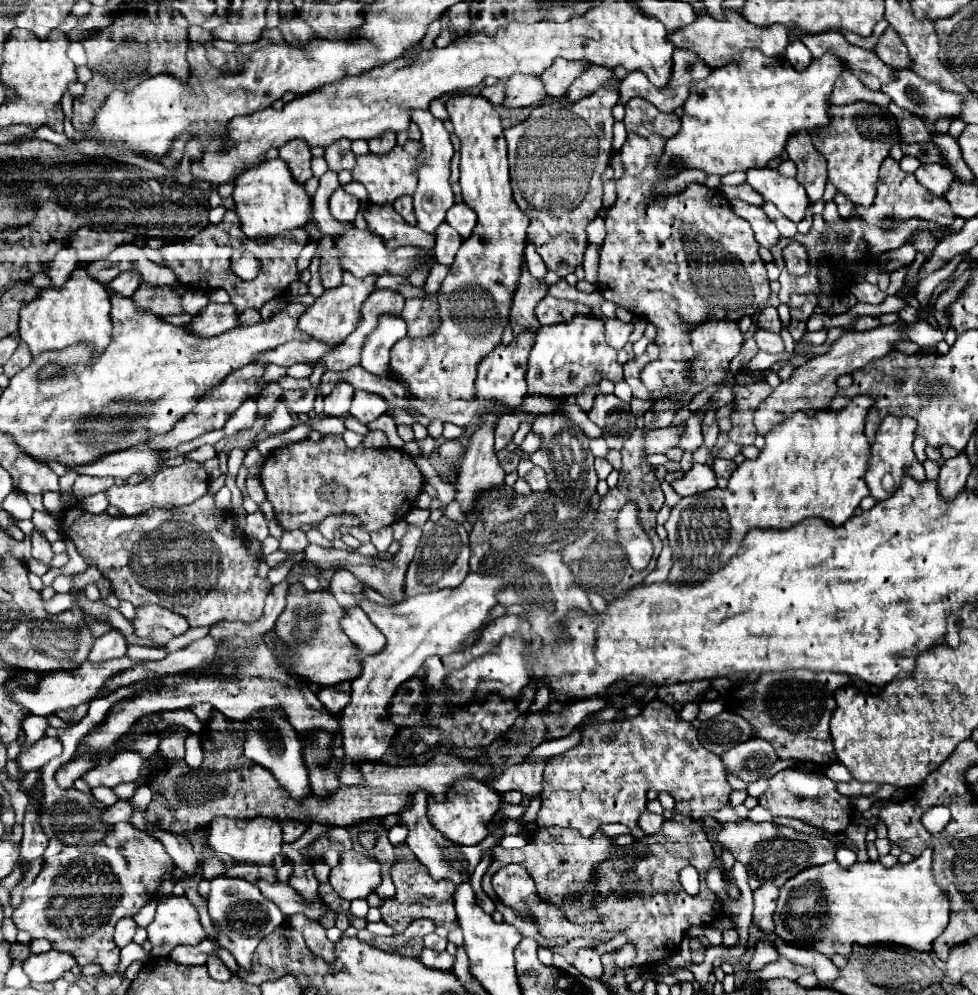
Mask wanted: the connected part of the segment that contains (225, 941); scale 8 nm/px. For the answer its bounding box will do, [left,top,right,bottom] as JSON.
[208,876,284,974]

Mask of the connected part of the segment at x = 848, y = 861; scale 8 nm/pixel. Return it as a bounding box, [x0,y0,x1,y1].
[836,847,857,867]

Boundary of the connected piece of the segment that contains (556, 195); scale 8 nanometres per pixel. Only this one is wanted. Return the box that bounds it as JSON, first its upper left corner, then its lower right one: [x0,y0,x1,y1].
[504,84,618,278]

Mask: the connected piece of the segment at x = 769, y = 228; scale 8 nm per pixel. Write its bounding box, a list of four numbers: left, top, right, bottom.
[732,200,780,248]

